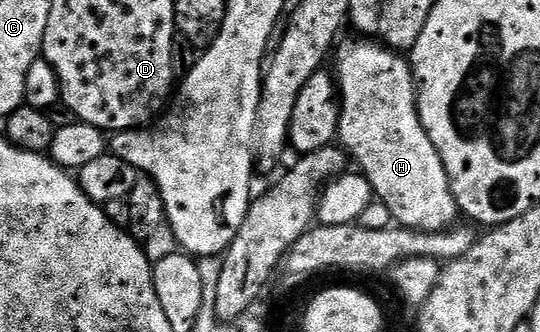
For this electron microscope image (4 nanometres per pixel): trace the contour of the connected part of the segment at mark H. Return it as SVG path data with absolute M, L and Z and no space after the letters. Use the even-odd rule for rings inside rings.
M356 40L360 41L341 44L334 53L334 76L340 90L339 144L360 164L359 172L371 183L378 200L390 207L397 226L423 233L453 228L458 221L456 200L446 167L422 127L409 58L375 40Z

